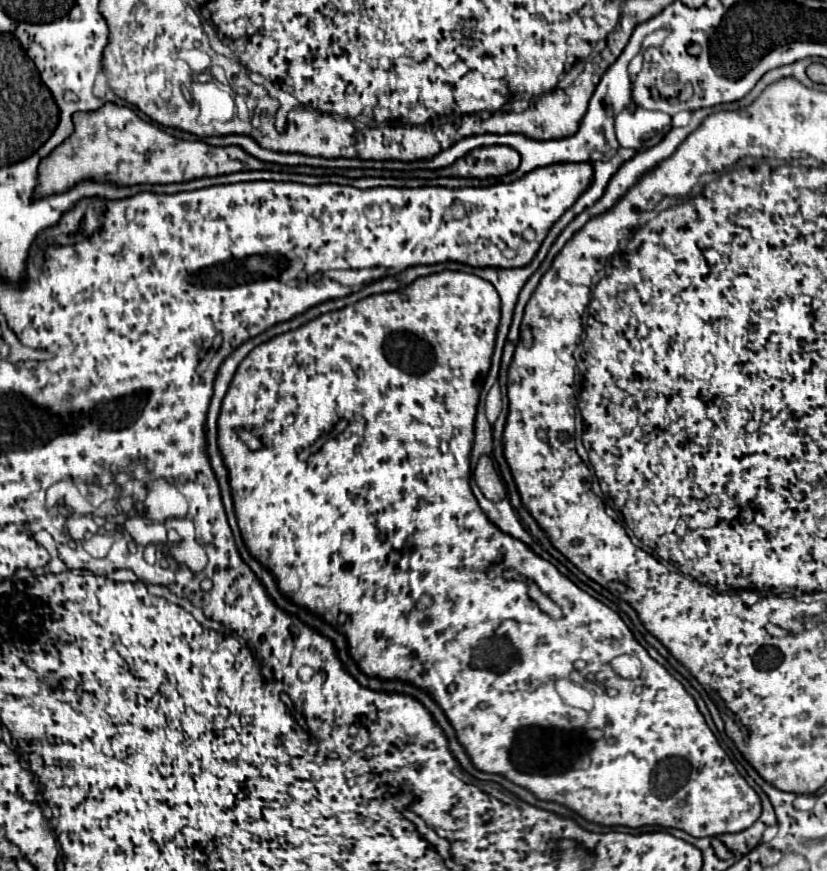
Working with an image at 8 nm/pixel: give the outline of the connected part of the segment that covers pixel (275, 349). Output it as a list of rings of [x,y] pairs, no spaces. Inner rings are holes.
[[[442,272],[442,274],[434,274],[434,276],[424,276],[424,278],[418,278],[418,280],[414,280],[410,286],[406,286],[406,298],[402,298],[400,296],[400,292],[386,292],[386,294],[376,294],[376,296],[368,296],[368,298],[364,298],[364,300],[360,300],[360,302],[356,302],[356,304],[352,304],[352,306],[346,306],[346,308],[342,308],[342,310],[336,310],[336,312],[328,312],[328,314],[322,314],[322,316],[318,316],[318,318],[314,318],[314,320],[310,320],[308,324],[304,324],[304,326],[300,326],[298,330],[292,330],[292,332],[286,332],[286,334],[280,334],[280,336],[276,336],[276,338],[272,338],[272,340],[268,340],[266,344],[260,344],[260,346],[256,346],[244,360],[242,360],[242,364],[238,366],[238,370],[236,370],[236,374],[234,374],[234,380],[232,380],[232,384],[230,384],[230,388],[228,388],[228,392],[226,392],[226,396],[224,396],[224,400],[222,400],[222,410],[220,410],[220,416],[218,416],[218,448],[220,448],[220,454],[222,454],[222,458],[224,458],[224,462],[226,462],[226,470],[228,470],[228,474],[230,474],[230,492],[232,492],[232,500],[234,500],[234,510],[236,510],[236,518],[238,518],[238,526],[240,526],[240,532],[242,532],[242,538],[244,538],[244,544],[246,544],[246,548],[248,548],[248,552],[264,566],[264,568],[268,568],[272,574],[274,574],[274,578],[276,578],[276,584],[278,584],[278,588],[280,588],[280,592],[288,598],[288,600],[292,600],[296,606],[300,606],[300,608],[306,608],[306,610],[310,610],[312,614],[316,614],[316,616],[320,616],[320,618],[324,618],[330,626],[334,626],[340,634],[344,634],[346,636],[346,642],[350,642],[350,648],[348,648],[348,654],[352,656],[352,660],[358,664],[358,668],[366,674],[366,676],[374,676],[374,678],[378,678],[378,680],[404,680],[404,682],[410,682],[412,686],[416,686],[416,688],[420,688],[420,690],[424,690],[424,692],[428,692],[432,698],[434,698],[434,702],[444,710],[444,714],[446,714],[446,718],[450,720],[450,724],[454,726],[454,730],[456,730],[456,736],[458,736],[458,742],[464,746],[464,750],[468,752],[468,756],[470,756],[470,760],[472,760],[472,764],[480,770],[480,772],[488,772],[488,774],[500,774],[500,776],[506,776],[510,782],[514,782],[514,784],[518,784],[518,786],[522,786],[522,788],[526,788],[526,790],[530,790],[530,792],[534,792],[534,796],[538,798],[538,800],[548,800],[548,802],[556,802],[556,804],[562,804],[562,806],[566,806],[566,808],[570,808],[572,812],[576,812],[576,814],[580,814],[584,820],[588,820],[588,822],[594,822],[594,824],[600,824],[600,826],[626,826],[626,828],[642,828],[642,826],[662,826],[662,828],[678,828],[678,830],[684,830],[684,832],[688,832],[688,834],[692,834],[692,836],[696,836],[696,838],[706,838],[706,836],[718,836],[718,834],[726,834],[726,832],[742,832],[742,830],[746,830],[748,826],[752,826],[758,818],[760,818],[760,812],[762,812],[762,802],[760,802],[760,796],[748,786],[748,782],[738,774],[738,770],[736,770],[735,765],[725,753],[725,751],[721,748],[719,743],[717,742],[716,737],[714,736],[713,732],[706,724],[706,720],[704,720],[704,716],[700,714],[700,710],[698,710],[698,706],[696,706],[696,702],[694,702],[694,698],[690,696],[686,690],[684,690],[684,686],[675,679],[671,674],[666,672],[666,668],[664,666],[660,666],[656,660],[652,660],[650,658],[650,654],[636,642],[636,638],[632,638],[632,632],[630,632],[630,628],[622,622],[622,618],[614,612],[614,610],[610,610],[608,606],[604,606],[602,602],[598,602],[596,598],[592,598],[590,594],[586,594],[586,592],[582,592],[574,582],[570,582],[566,576],[562,576],[550,562],[546,562],[546,560],[542,560],[540,556],[536,556],[526,544],[522,544],[520,540],[516,540],[516,538],[512,538],[512,536],[508,536],[508,534],[504,534],[504,532],[500,532],[488,518],[486,518],[486,514],[482,512],[482,508],[478,506],[478,500],[476,500],[472,488],[470,488],[470,450],[472,450],[473,442],[474,442],[474,422],[477,413],[478,406],[478,396],[480,396],[480,388],[482,388],[482,382],[484,382],[484,378],[486,378],[486,374],[488,374],[488,370],[490,370],[490,358],[492,358],[492,352],[494,352],[494,340],[496,340],[496,332],[498,332],[498,324],[500,324],[500,298],[498,298],[498,292],[494,290],[494,286],[490,284],[490,282],[486,282],[486,280],[482,280],[482,278],[478,278],[478,276],[474,276],[474,274],[464,274],[464,272],[452,272],[452,278],[446,278],[446,282],[440,282],[442,280],[442,276],[444,274],[450,274],[450,272]],[[432,414],[436,414],[440,420],[432,420]],[[338,420],[348,420],[348,428],[342,432],[342,434],[338,434],[336,438],[328,438],[328,442],[324,442],[324,446],[318,450],[318,452],[314,452],[306,462],[302,462],[302,460],[298,460],[298,452],[300,450],[304,450],[304,448],[310,448],[318,438],[322,438],[322,436],[328,436],[328,434],[332,434],[332,430],[334,430],[334,426],[338,424]],[[240,430],[250,430],[250,432],[254,432],[260,440],[262,440],[262,444],[264,444],[264,450],[250,450],[248,446],[246,446],[246,442],[238,436],[238,432]],[[392,552],[400,552],[400,560],[396,560],[396,562],[390,562],[388,560],[388,556],[392,554]],[[506,568],[512,568],[512,570],[516,570],[516,572],[522,572],[524,576],[526,576],[526,582],[518,582],[518,580],[504,580],[502,578],[502,572],[506,570]],[[530,582],[534,582],[534,584],[538,584],[538,588],[544,592],[544,594],[548,594],[560,608],[562,608],[562,618],[560,620],[552,620],[546,612],[542,612],[540,610],[540,606],[528,596],[528,586],[530,586]],[[378,586],[386,586],[388,588],[388,594],[386,594],[386,598],[384,598],[384,602],[376,602],[374,600],[374,590],[378,588]],[[422,598],[428,598],[430,602],[430,606],[418,606],[420,602],[422,602]],[[340,614],[346,614],[348,618],[346,618],[346,622],[344,624],[338,624],[338,616]],[[614,642],[622,642],[622,646],[614,646]],[[620,654],[636,654],[640,660],[642,660],[642,686],[644,686],[644,690],[642,690],[642,694],[640,696],[636,696],[634,694],[633,686],[630,686],[628,681],[621,677],[619,677],[610,666],[610,660],[612,658],[616,658],[616,656],[620,656]],[[478,658],[488,658],[490,662],[494,662],[494,664],[498,664],[498,662],[512,662],[510,664],[510,668],[506,668],[506,670],[492,670],[492,668],[486,668],[486,670],[478,670]],[[576,660],[586,660],[588,664],[594,664],[594,666],[598,666],[598,668],[606,668],[606,666],[610,666],[610,672],[608,670],[604,670],[601,672],[601,676],[604,676],[604,680],[602,682],[595,682],[595,688],[586,688],[586,690],[590,690],[592,692],[592,710],[590,712],[586,712],[586,710],[580,710],[580,708],[574,708],[574,706],[568,706],[568,704],[564,704],[562,702],[562,698],[560,698],[560,694],[556,692],[556,688],[554,688],[554,684],[556,684],[556,680],[558,678],[568,678],[572,672],[574,672],[574,662]]]

